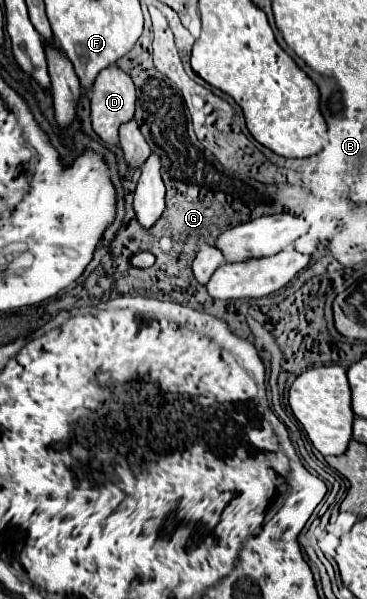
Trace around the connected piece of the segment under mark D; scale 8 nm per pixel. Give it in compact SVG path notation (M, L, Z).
M107 66L97 74L97 80L91 90L91 126L93 132L103 140L103 144L119 146L119 126L129 122L135 114L135 84L127 72L117 66Z

